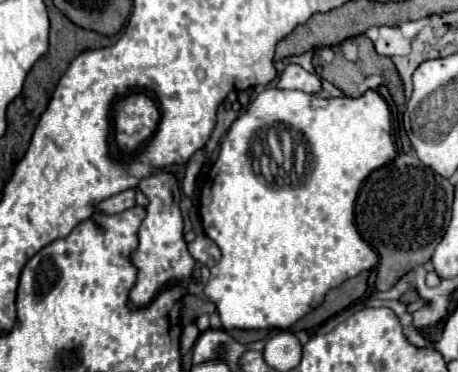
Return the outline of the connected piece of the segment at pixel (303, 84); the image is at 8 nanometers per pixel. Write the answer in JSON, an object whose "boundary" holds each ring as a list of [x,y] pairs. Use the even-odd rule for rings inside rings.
{"boundary":[[[287,65],[285,71],[275,79],[275,87],[299,89],[309,95],[317,95],[321,91],[321,79],[315,73],[309,73],[299,65]]]}

